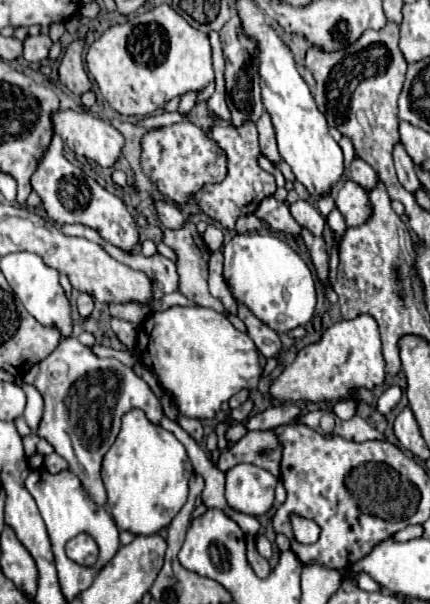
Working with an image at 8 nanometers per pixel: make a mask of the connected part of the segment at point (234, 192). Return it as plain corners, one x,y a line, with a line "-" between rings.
245,122
241,128
233,128
233,124
215,126
215,128
211,128
211,136
225,150
227,160
229,160
229,166
227,166
229,172
227,172
227,178
223,182
203,186
195,196
201,204
201,210
209,218
221,222
223,228
233,230
239,216
255,212
263,198
275,194
275,178
273,178
273,174
261,170
257,164
257,156
261,155
257,124

